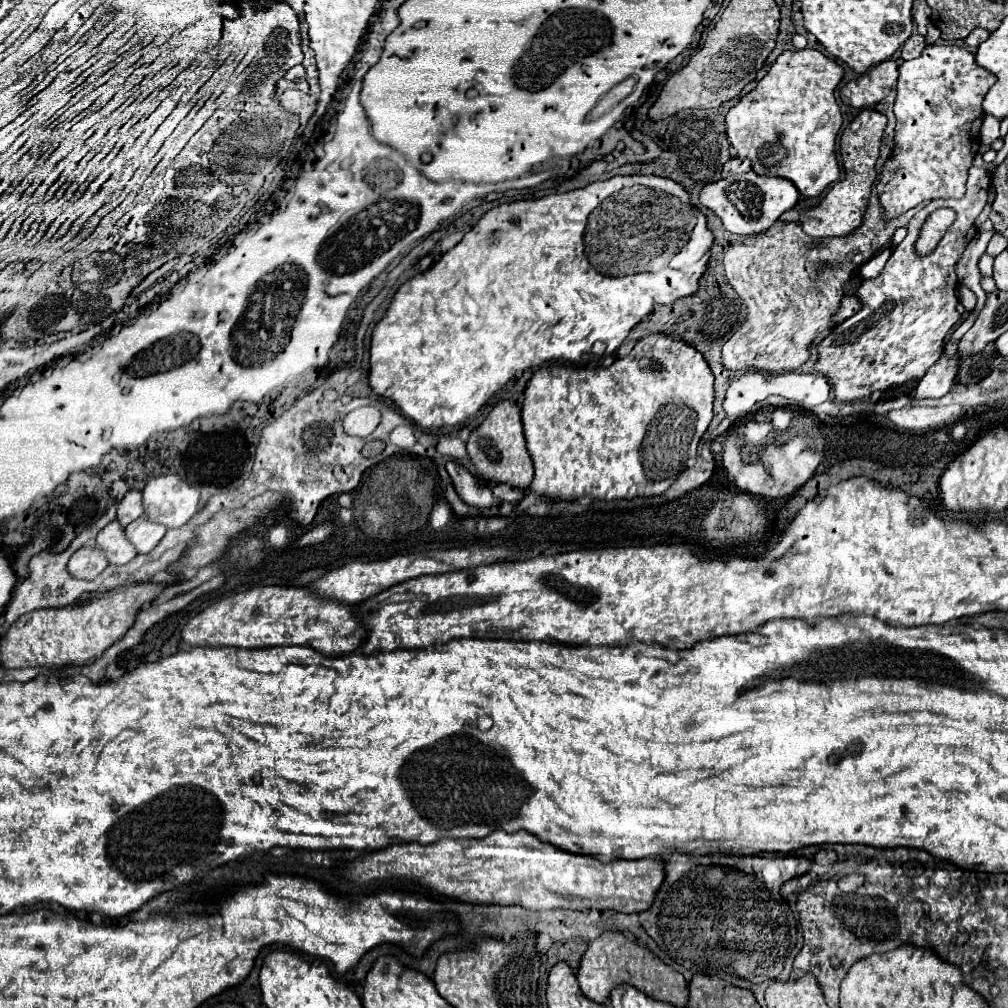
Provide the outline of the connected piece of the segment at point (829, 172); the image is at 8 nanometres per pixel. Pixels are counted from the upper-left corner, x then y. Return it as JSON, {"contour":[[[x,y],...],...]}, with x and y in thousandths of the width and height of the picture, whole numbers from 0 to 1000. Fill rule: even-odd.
{"contour":[[[810,49],[778,51],[764,66],[764,70],[752,80],[752,84],[742,94],[738,94],[720,114],[720,134],[726,146],[732,150],[732,156],[744,158],[746,170],[752,174],[786,180],[798,195],[815,193],[815,189],[833,176],[829,158],[829,134],[835,126],[835,112],[829,102],[827,88],[835,74],[835,66]]]}

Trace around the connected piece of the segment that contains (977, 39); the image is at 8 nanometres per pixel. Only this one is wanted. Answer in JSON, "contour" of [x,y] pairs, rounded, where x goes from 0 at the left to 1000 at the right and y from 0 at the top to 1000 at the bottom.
{"contour":[[[966,29],[956,41],[960,43],[960,45],[964,45],[964,47],[970,47],[974,41],[978,41],[982,37],[982,31],[978,31],[978,29]]]}

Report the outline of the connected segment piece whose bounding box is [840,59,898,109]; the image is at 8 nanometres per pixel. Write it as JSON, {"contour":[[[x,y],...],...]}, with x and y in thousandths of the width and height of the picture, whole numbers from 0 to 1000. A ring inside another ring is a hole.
{"contour":[[[885,59],[875,61],[867,64],[863,70],[859,70],[855,76],[839,82],[833,88],[833,98],[835,102],[849,108],[865,106],[883,92],[883,86],[889,82],[889,78],[891,78],[891,64]]]}

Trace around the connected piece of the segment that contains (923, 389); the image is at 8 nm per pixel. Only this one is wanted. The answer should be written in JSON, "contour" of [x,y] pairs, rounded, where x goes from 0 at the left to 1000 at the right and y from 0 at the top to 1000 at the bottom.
{"contour":[[[935,350],[935,354],[913,376],[907,394],[909,396],[931,396],[931,394],[937,394],[944,386],[944,382],[948,378],[952,356],[954,356],[952,350],[946,350],[944,354]]]}

